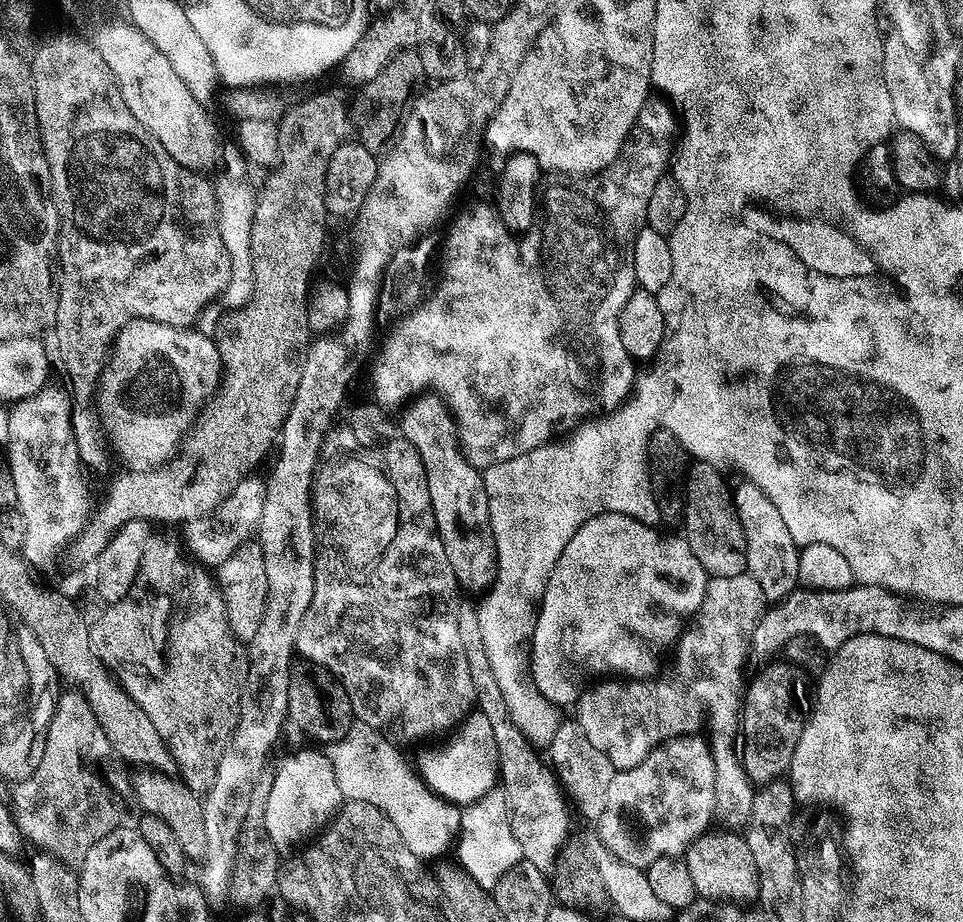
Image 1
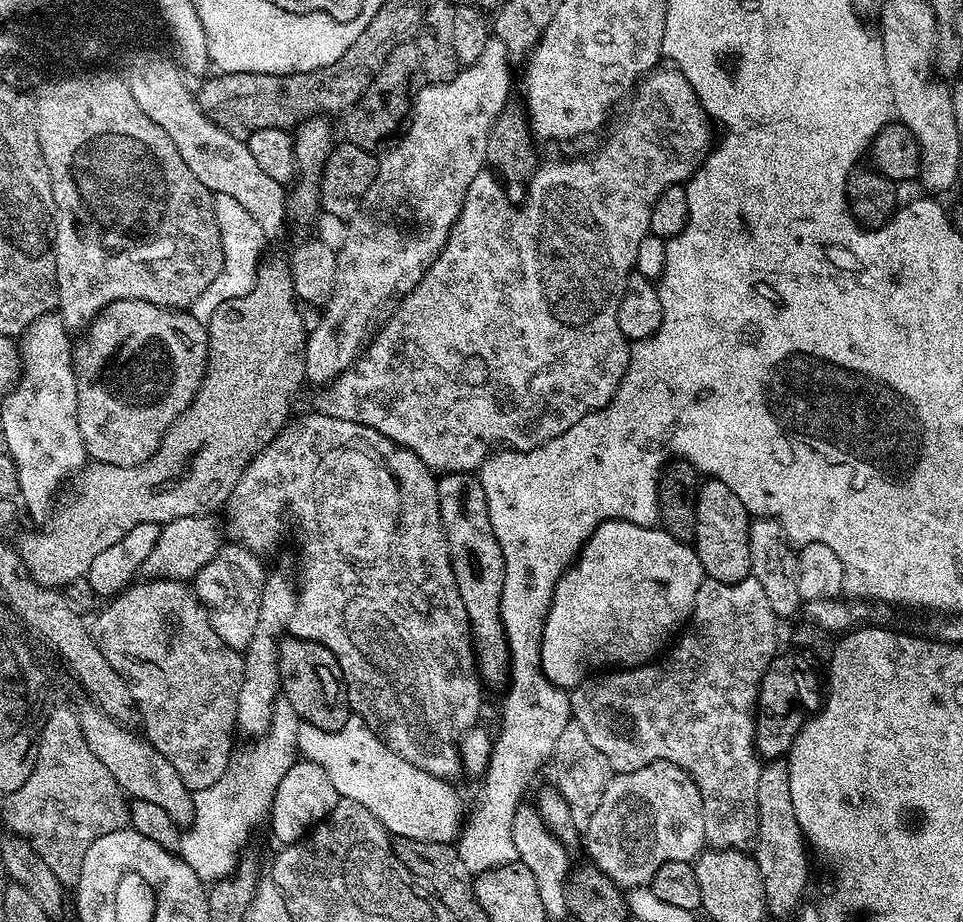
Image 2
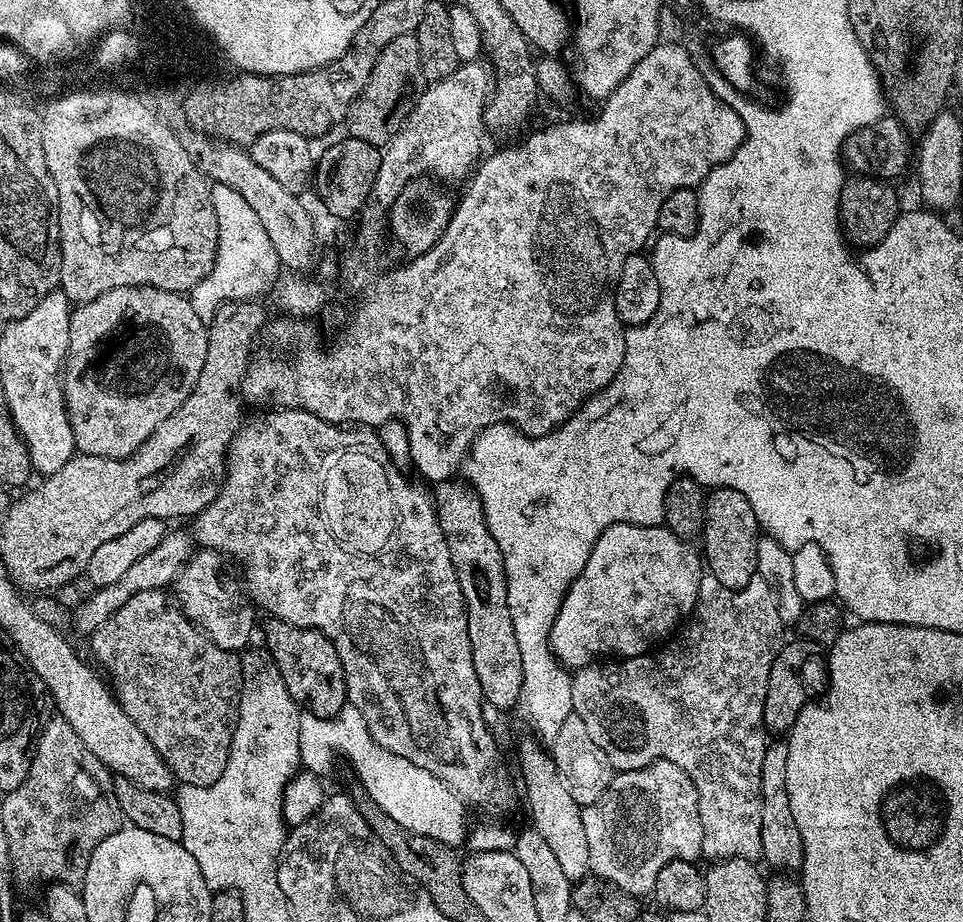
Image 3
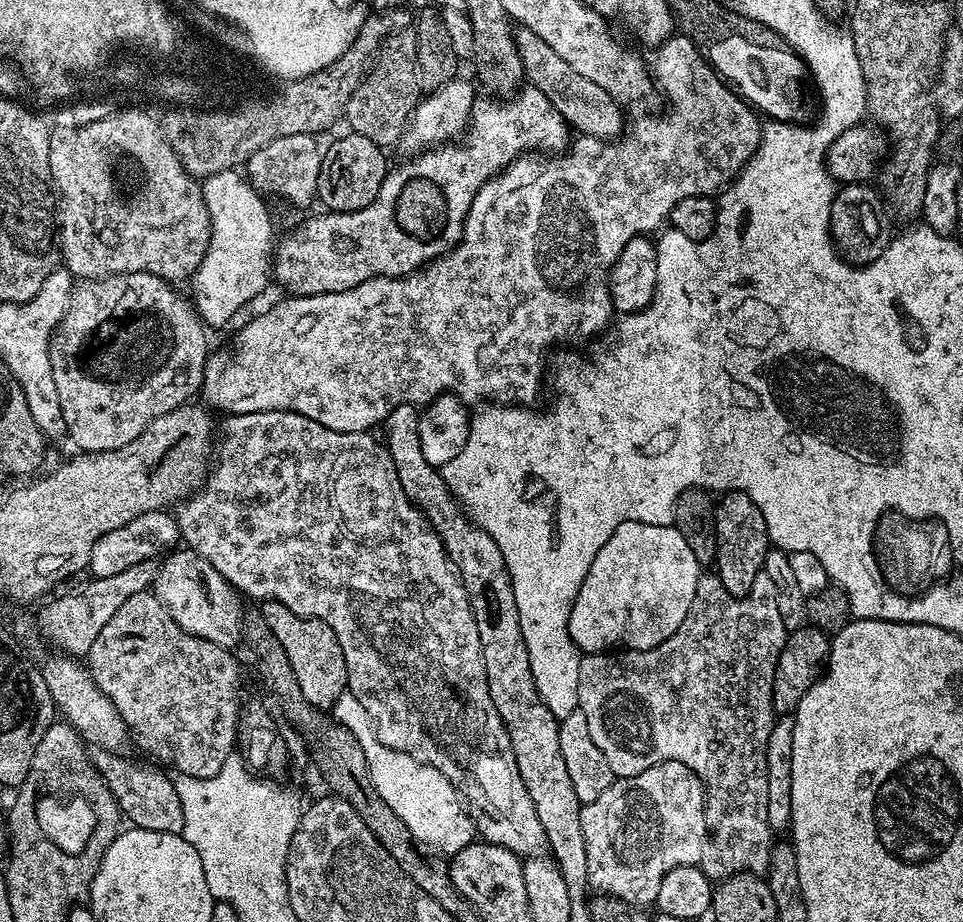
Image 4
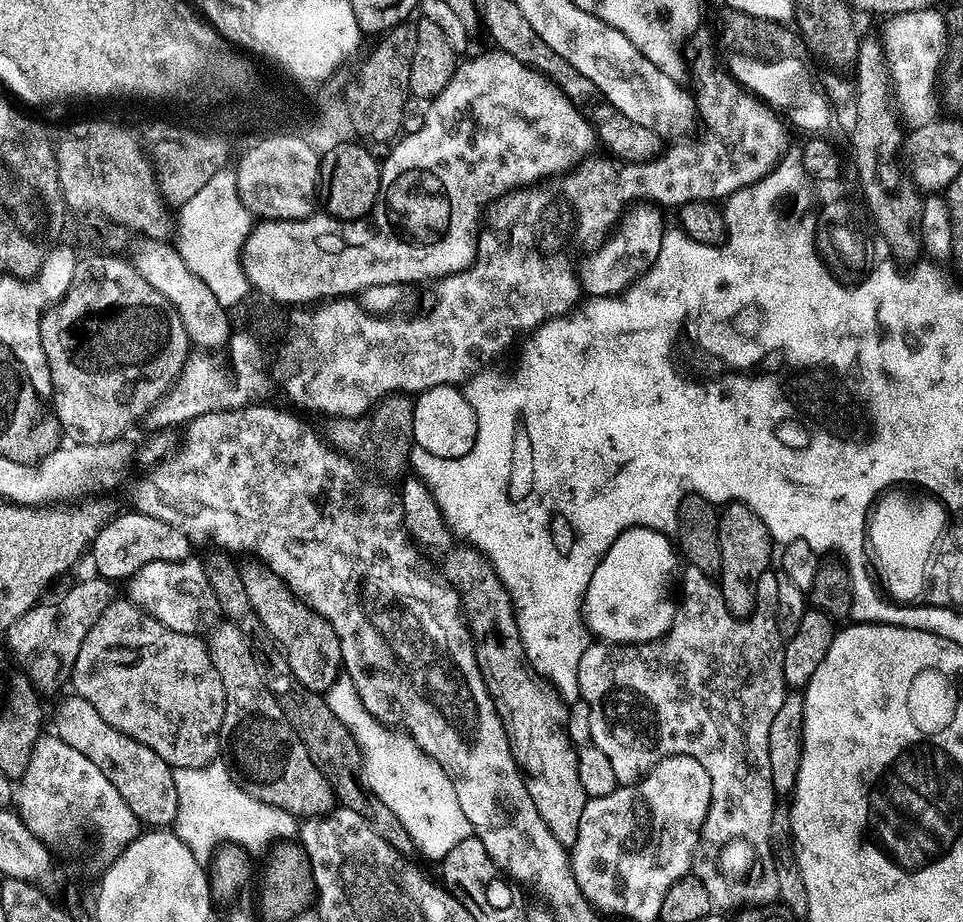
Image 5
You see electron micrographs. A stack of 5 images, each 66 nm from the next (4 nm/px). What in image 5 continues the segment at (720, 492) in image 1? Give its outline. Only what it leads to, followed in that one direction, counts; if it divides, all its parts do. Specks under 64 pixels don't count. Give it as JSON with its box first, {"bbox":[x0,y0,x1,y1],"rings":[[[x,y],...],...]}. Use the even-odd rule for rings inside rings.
{"bbox":[718,502,774,618],"rings":[[[729,502],[718,516],[718,546],[720,547],[720,592],[735,616],[744,618],[756,604],[756,583],[764,576],[768,563],[774,560],[774,541],[762,518],[750,506]]]}

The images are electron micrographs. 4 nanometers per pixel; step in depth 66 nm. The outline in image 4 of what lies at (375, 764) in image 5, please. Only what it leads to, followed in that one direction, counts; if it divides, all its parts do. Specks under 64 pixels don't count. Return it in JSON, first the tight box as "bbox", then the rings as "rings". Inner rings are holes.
{"bbox":[330,690,473,858],"rings":[[[345,690],[330,712],[336,723],[348,728],[354,736],[366,758],[368,777],[374,790],[378,790],[382,802],[406,822],[406,830],[410,830],[416,841],[448,858],[473,843],[473,817],[466,811],[466,805],[451,780],[434,770],[434,766],[418,762],[410,758],[410,754],[402,754],[383,744],[372,727],[372,719],[366,710],[362,710],[362,702],[358,702],[352,692]]]}

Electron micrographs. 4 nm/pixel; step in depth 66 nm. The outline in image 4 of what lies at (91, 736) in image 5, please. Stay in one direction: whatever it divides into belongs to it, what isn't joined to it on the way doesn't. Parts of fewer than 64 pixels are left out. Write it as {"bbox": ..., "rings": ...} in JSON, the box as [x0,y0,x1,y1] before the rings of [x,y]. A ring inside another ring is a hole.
{"bbox":[90,750,183,834],"rings":[[[96,750],[91,753],[90,759],[97,772],[106,782],[106,786],[114,794],[123,819],[129,825],[142,830],[154,830],[162,834],[183,833],[182,806],[173,777],[159,767],[156,769],[151,768],[148,764],[131,764],[130,761],[123,760],[122,757],[123,755],[120,752]]]}

